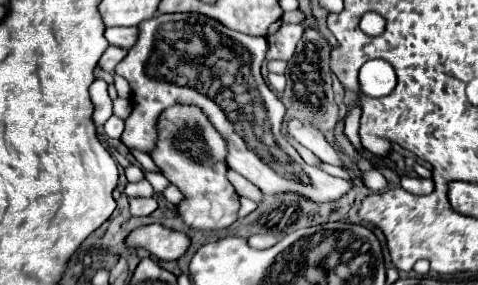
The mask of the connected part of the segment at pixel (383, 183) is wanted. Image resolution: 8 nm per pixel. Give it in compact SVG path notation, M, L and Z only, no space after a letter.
M378 170L364 172L362 178L364 178L364 184L366 184L372 192L380 192L380 190L384 190L384 188L388 186L388 180L386 180Z

